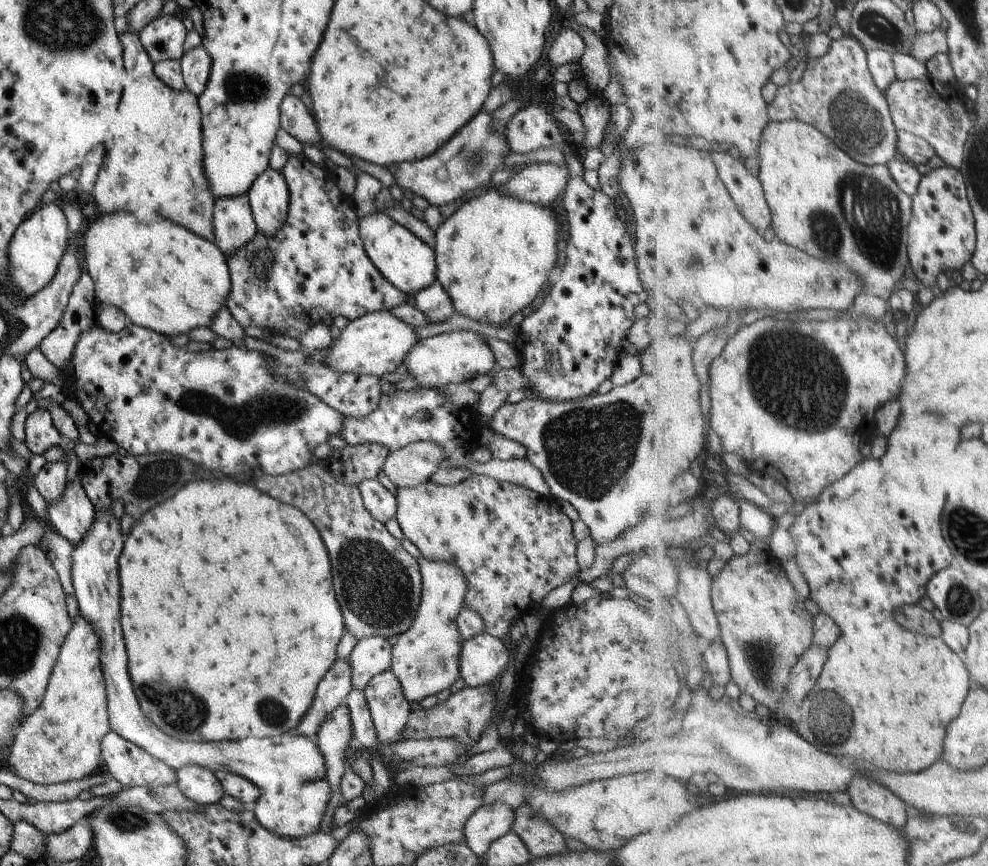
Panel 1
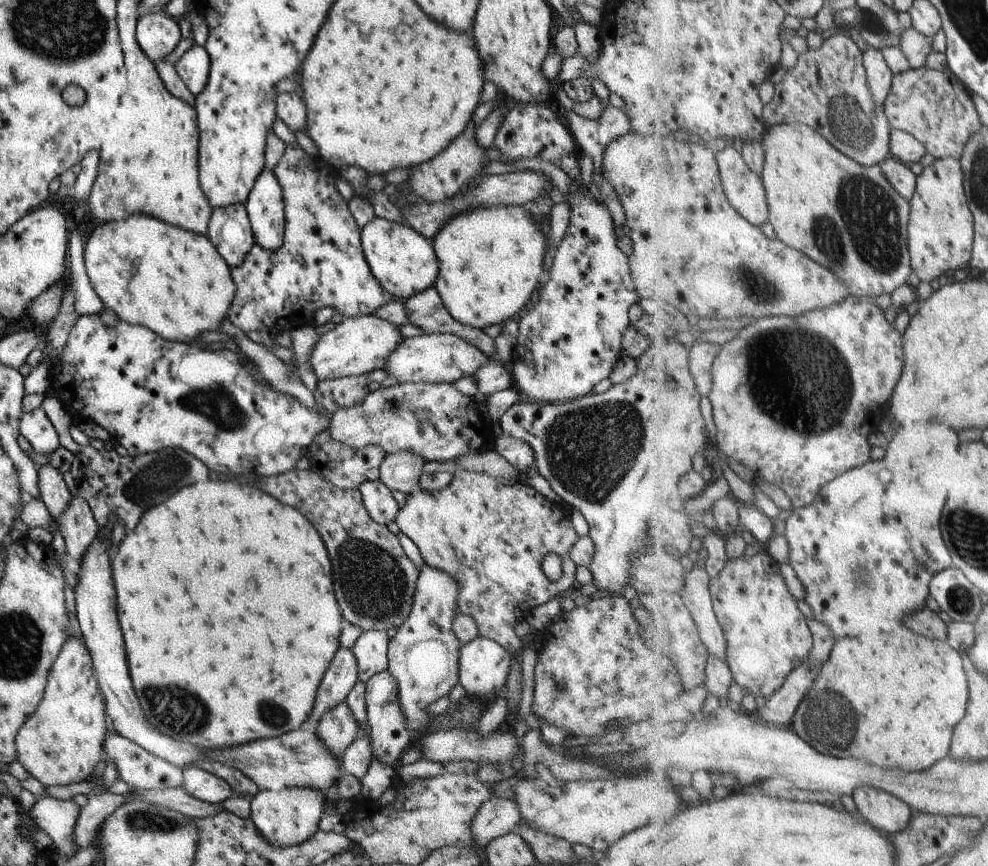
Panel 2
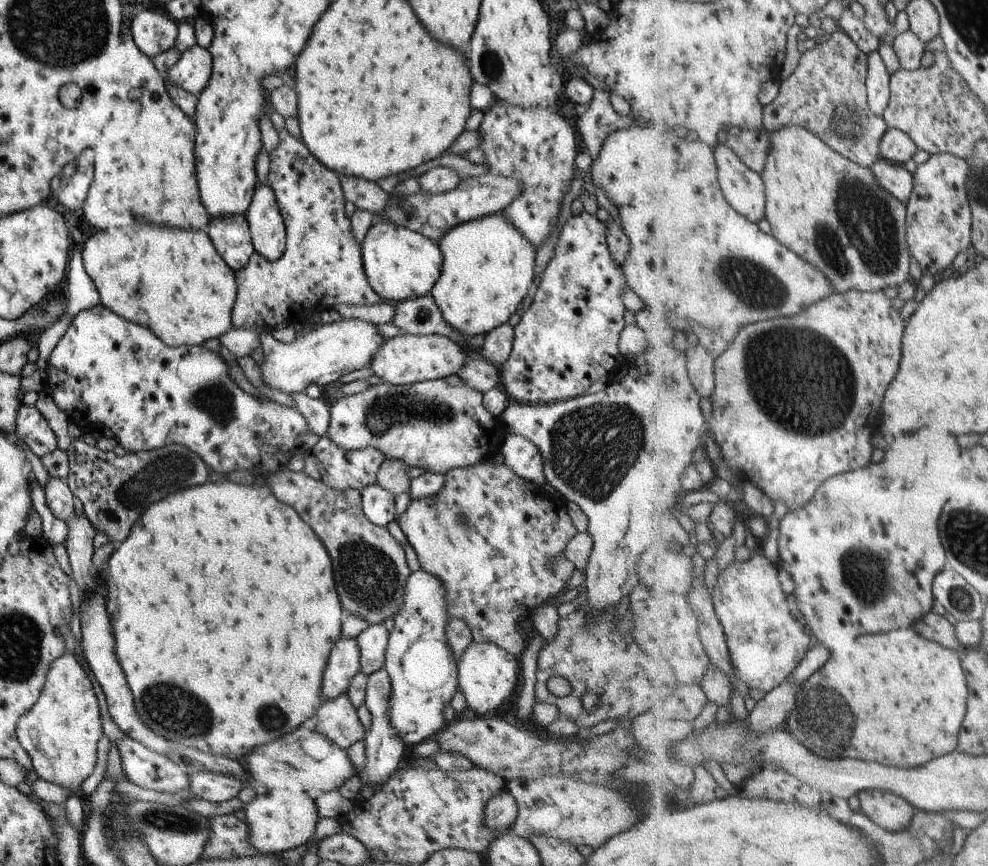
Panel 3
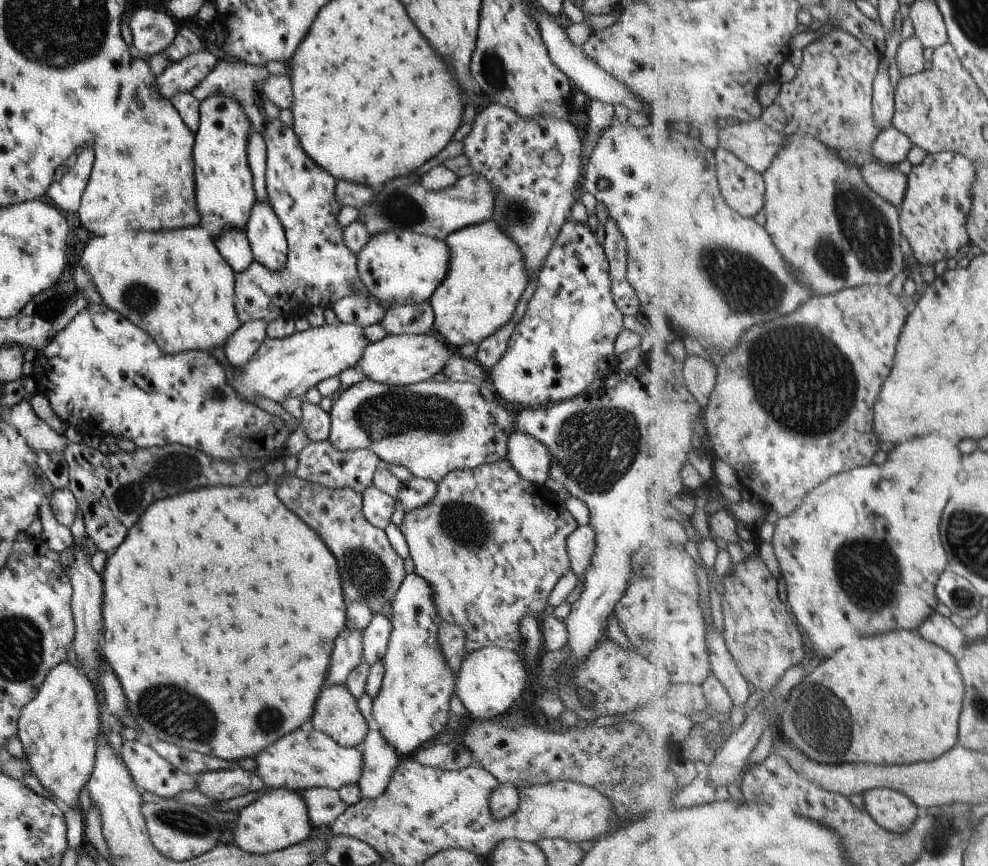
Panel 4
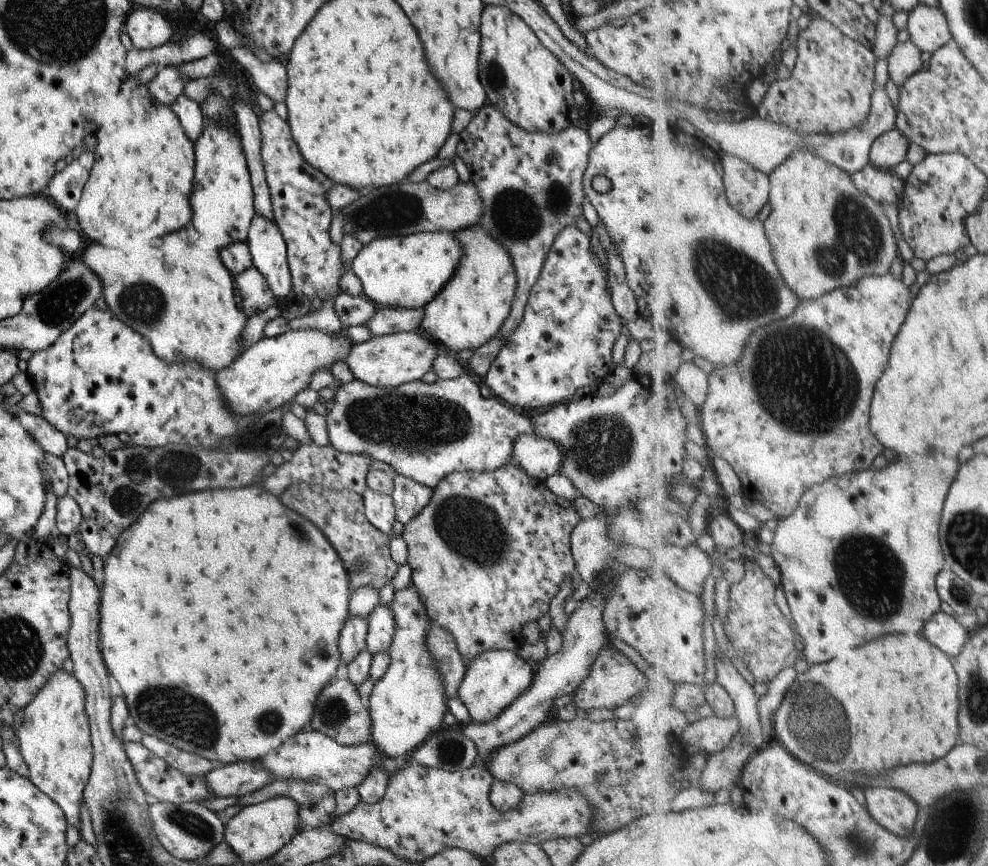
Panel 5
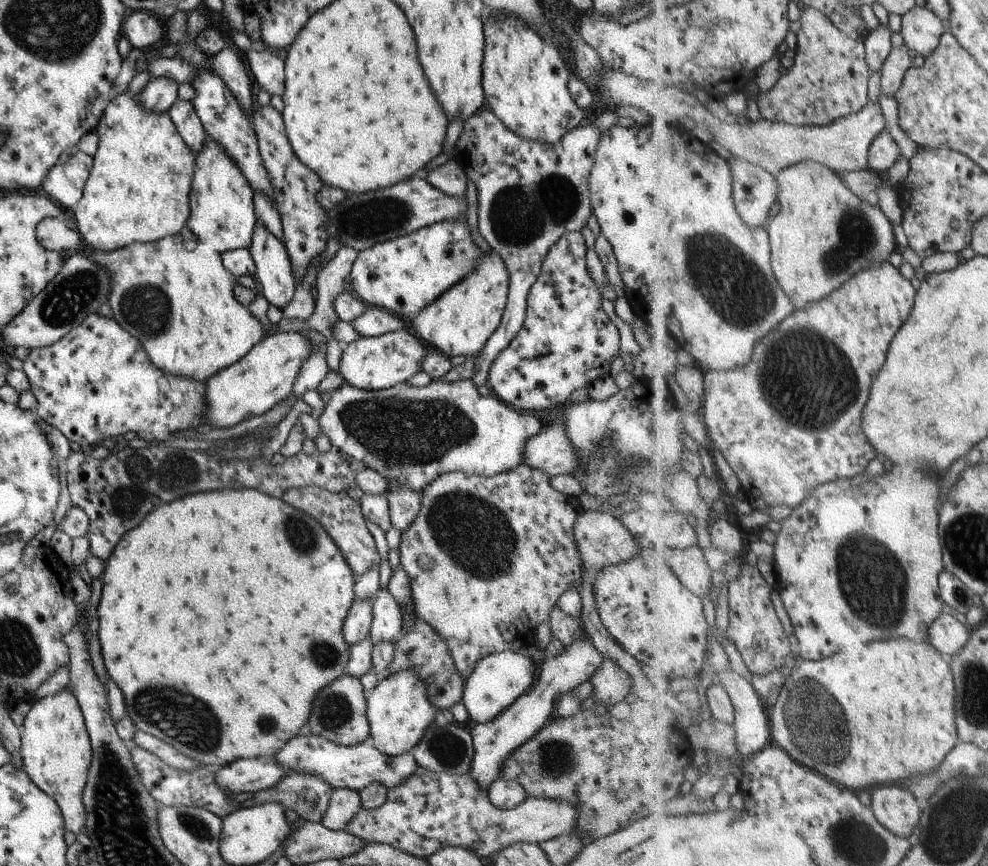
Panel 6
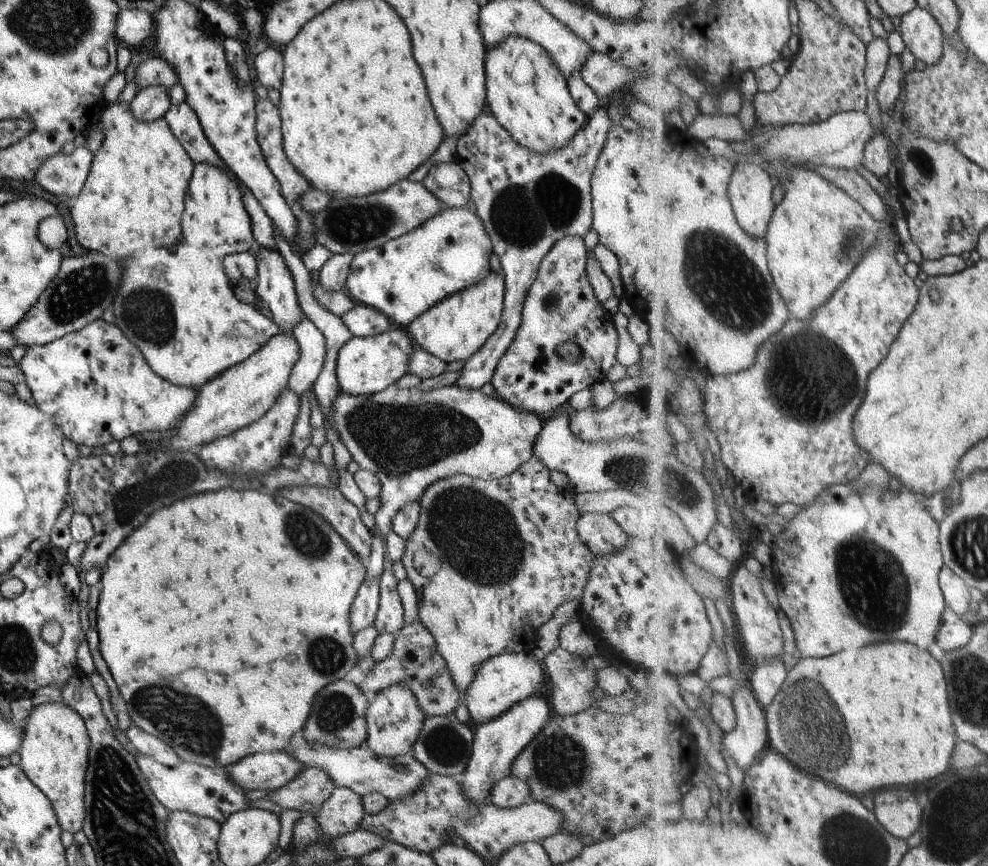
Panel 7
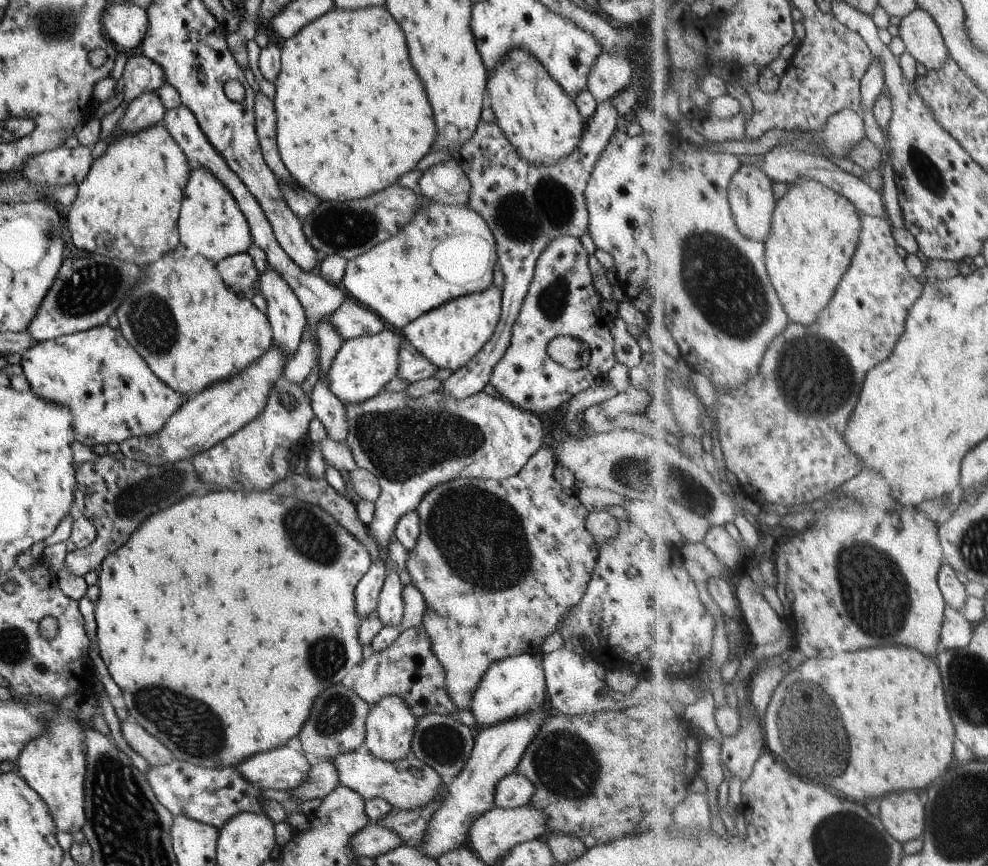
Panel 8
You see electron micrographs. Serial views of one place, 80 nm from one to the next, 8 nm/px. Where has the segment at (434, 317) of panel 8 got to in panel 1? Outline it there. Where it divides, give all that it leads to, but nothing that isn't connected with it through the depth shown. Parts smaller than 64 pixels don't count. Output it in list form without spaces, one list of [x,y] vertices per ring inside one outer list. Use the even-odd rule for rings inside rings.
[[[489,186],[485,193],[464,201],[457,210],[449,215],[438,228],[434,230],[434,242],[432,246],[435,261],[435,280],[441,284],[445,292],[449,295],[454,310],[457,311],[459,315],[461,314],[461,316],[467,316],[467,318],[478,320],[481,323],[491,322],[491,324],[501,324],[501,322],[509,320],[515,312],[527,308],[527,306],[537,298],[537,295],[541,292],[541,288],[543,288],[543,284],[549,280],[551,272],[555,273],[555,268],[560,259],[560,257],[557,256],[557,246],[555,245],[557,244],[557,240],[561,237],[558,213],[557,205],[546,206],[539,203],[522,201],[514,196],[507,196],[506,194],[500,193],[494,186]]]

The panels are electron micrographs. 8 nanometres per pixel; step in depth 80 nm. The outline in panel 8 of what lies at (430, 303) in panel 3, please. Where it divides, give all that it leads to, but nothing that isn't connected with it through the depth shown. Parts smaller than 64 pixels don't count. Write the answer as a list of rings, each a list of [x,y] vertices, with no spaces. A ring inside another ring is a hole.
[[[352,298],[343,300],[341,306],[327,318],[342,341],[382,332],[386,326],[371,310]]]

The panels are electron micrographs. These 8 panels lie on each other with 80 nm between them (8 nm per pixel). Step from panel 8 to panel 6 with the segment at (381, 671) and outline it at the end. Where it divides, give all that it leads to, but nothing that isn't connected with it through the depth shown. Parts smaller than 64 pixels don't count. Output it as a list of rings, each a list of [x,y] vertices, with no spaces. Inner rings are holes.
[[[415,618],[412,626],[400,632],[393,643],[393,658],[389,668],[384,673],[385,676],[398,670],[413,669],[426,686],[426,695],[436,710],[449,710],[453,703],[461,700],[464,680],[455,668],[445,641],[442,641],[436,630],[433,630],[421,619]]]

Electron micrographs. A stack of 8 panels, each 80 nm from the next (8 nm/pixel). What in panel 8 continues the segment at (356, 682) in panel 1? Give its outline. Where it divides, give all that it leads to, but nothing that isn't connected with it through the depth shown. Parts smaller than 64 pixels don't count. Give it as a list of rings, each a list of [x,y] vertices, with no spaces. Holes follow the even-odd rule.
[[[387,557],[385,560],[385,572],[387,572],[381,589],[377,596],[375,613],[382,626],[400,627],[402,616],[402,590],[403,586],[399,581],[395,570],[391,568],[391,561]]]

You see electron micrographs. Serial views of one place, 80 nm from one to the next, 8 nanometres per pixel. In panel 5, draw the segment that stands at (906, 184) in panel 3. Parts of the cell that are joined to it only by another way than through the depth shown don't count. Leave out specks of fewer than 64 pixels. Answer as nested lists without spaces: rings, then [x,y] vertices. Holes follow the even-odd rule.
[[[869,164],[865,170],[851,174],[851,178],[873,200],[891,203],[897,207],[904,191],[905,181],[876,168],[877,166]]]

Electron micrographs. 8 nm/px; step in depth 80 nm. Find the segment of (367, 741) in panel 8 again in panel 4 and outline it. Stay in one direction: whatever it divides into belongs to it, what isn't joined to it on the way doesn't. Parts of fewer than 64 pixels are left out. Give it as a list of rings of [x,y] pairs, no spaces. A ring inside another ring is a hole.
[[[407,573],[402,580],[402,583],[399,585],[395,596],[393,597],[391,606],[391,626],[392,629],[390,630],[388,641],[386,644],[386,651],[382,658],[382,665],[384,668],[384,675],[381,681],[381,686],[377,696],[372,700],[372,723],[375,723],[375,726],[380,730],[380,733],[383,735],[383,738],[396,750],[396,753],[401,758],[402,755],[400,754],[409,754],[409,752],[413,752],[413,750],[417,750],[419,747],[423,747],[427,745],[428,742],[433,740],[435,737],[438,736],[438,733],[441,730],[445,729],[445,725],[447,722],[447,715],[450,711],[449,701],[451,695],[454,692],[454,682],[456,676],[454,672],[449,668],[449,665],[445,662],[443,653],[441,652],[438,640],[437,640],[437,631],[438,626],[443,622],[441,617],[437,614],[436,608],[434,607],[433,602],[433,593],[429,583],[424,579],[421,578],[418,574]]]

